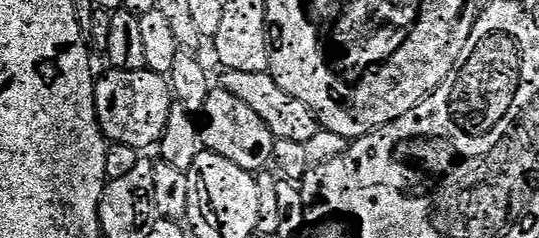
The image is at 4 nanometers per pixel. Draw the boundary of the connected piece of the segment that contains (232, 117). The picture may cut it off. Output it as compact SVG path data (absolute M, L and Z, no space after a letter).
M211 88L200 114L200 145L203 150L224 155L224 159L236 163L236 167L257 174L269 166L275 140L272 131L268 131L264 119L260 119L256 111L252 111L246 103L240 103L240 99L228 90Z

